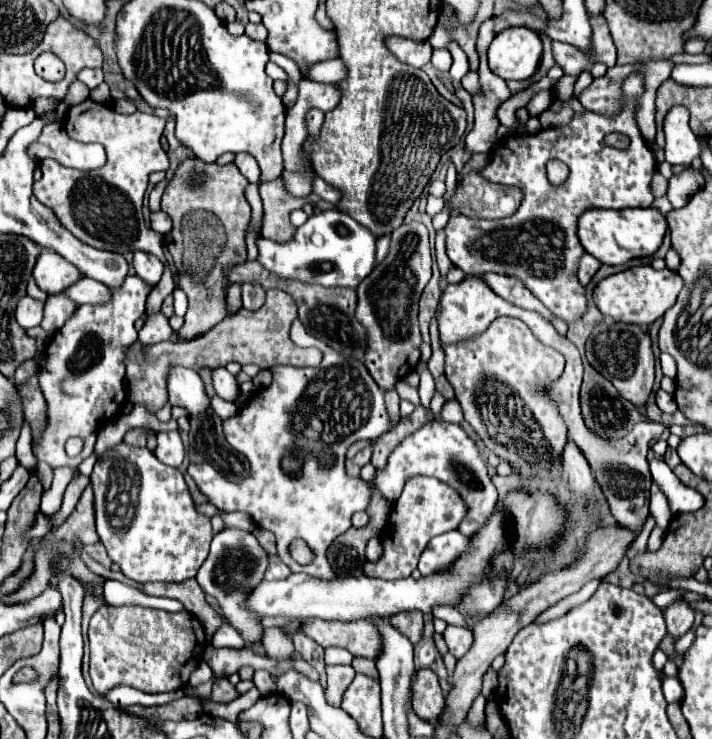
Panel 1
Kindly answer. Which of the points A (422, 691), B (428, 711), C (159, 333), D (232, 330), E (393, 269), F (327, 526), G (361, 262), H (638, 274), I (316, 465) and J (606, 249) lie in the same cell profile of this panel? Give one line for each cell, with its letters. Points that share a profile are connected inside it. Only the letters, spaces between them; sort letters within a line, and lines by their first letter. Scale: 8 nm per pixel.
A B
C
D
E
F I
G
H
J

